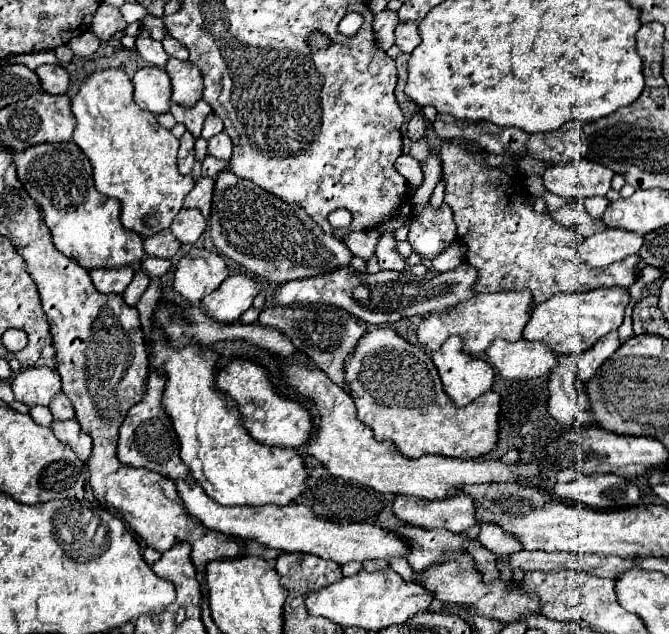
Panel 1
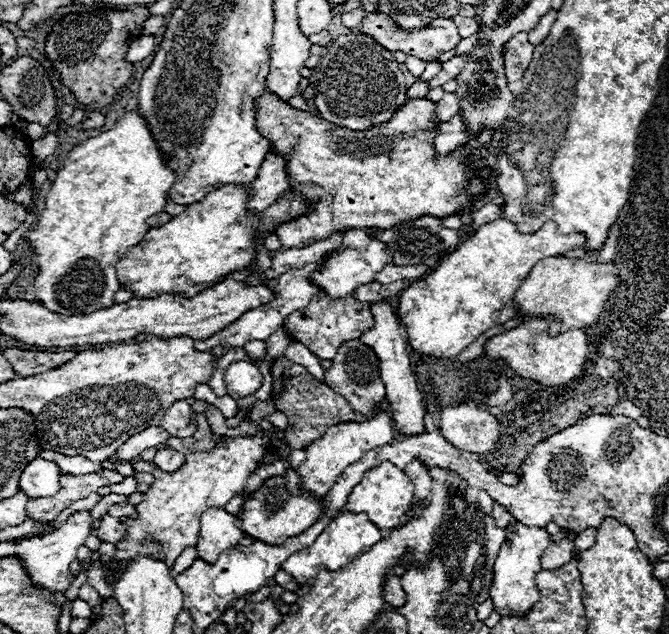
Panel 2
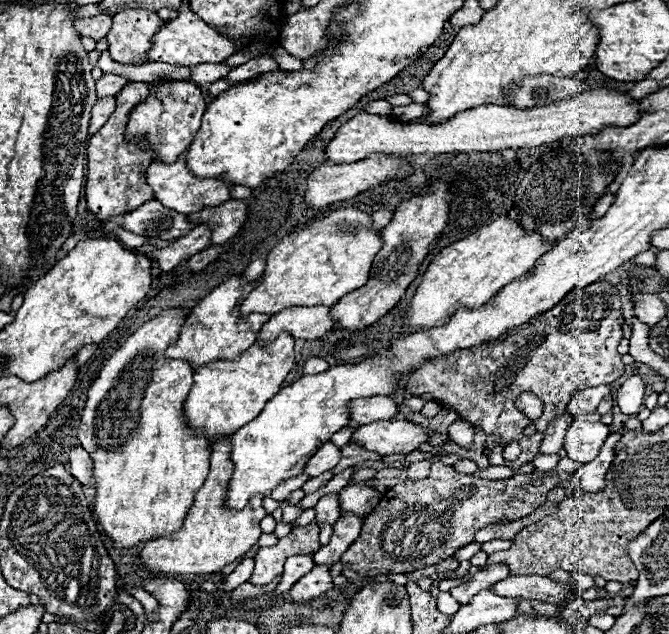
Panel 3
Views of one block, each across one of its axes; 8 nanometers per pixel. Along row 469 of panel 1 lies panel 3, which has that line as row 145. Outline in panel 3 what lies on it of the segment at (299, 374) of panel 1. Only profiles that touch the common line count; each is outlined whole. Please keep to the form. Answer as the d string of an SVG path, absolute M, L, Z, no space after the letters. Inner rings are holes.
M590 90L578 92L568 100L554 104L544 104L530 110L520 110L516 106L498 106L486 104L458 116L450 118L444 124L420 124L420 122L396 122L388 116L360 112L350 118L344 126L338 128L336 136L326 146L326 156L332 164L358 162L364 158L394 154L444 154L444 152L484 152L484 150L502 150L502 148L536 148L564 136L584 136L596 134L606 126L628 126L634 124L640 114L640 100L624 96L616 90Z

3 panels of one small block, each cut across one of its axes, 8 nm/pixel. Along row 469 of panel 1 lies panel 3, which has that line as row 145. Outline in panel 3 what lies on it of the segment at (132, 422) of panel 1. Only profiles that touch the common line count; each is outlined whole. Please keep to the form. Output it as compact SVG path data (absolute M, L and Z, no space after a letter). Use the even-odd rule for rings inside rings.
M160 80L150 82L150 94L144 102L134 106L128 116L126 140L142 138L148 148L154 152L152 162L172 164L192 142L194 132L200 128L202 114L206 110L206 102L200 96L200 88L186 80Z

